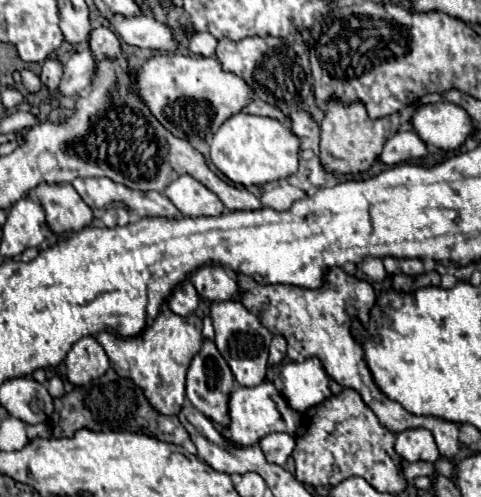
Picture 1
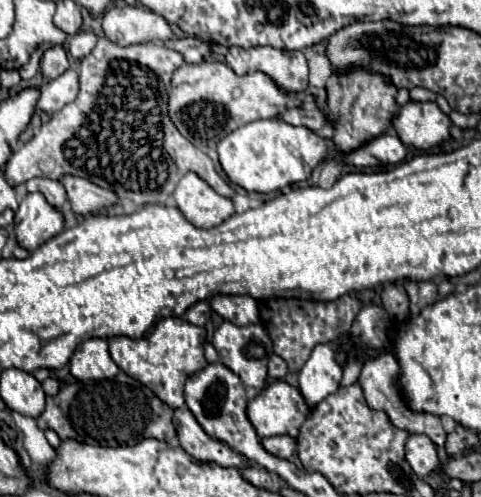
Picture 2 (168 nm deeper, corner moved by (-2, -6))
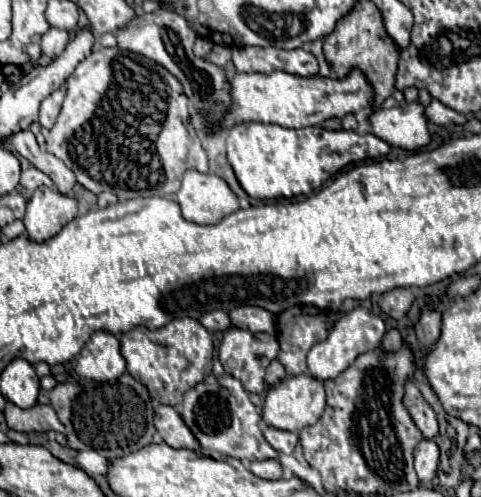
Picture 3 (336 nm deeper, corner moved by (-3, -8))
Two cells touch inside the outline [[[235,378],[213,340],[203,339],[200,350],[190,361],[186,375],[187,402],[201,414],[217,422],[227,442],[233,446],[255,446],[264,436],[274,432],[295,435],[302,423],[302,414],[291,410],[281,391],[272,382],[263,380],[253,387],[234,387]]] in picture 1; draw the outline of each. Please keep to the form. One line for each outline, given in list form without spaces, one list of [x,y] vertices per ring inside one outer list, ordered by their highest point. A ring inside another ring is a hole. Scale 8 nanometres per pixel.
[[[203,339],[200,350],[190,361],[186,375],[187,402],[192,403],[201,414],[217,422],[221,427],[229,424],[228,400],[235,386],[235,378],[226,360],[220,355],[213,340]]]
[[[263,380],[253,387],[233,387],[228,400],[229,424],[221,429],[222,436],[233,446],[255,446],[264,436],[274,432],[295,435],[302,423],[302,414],[291,410],[281,391],[272,382]]]

